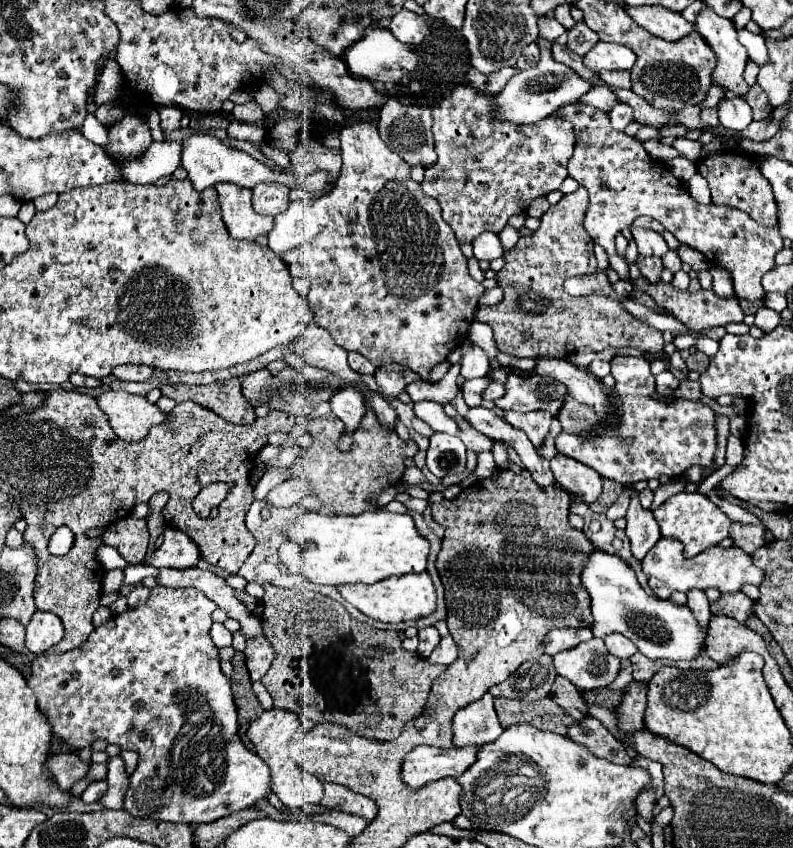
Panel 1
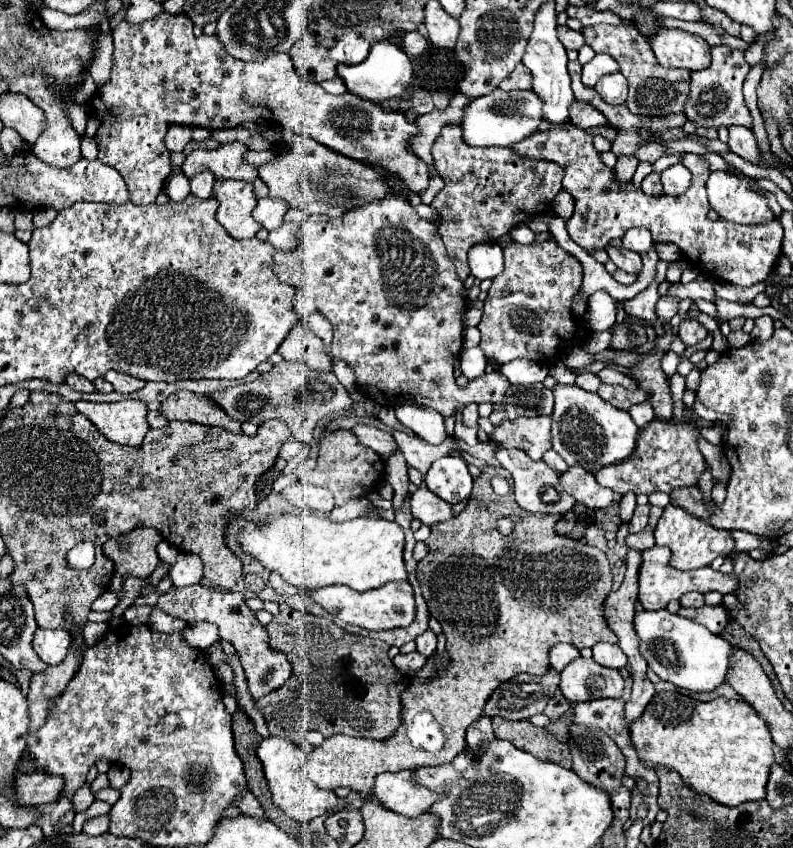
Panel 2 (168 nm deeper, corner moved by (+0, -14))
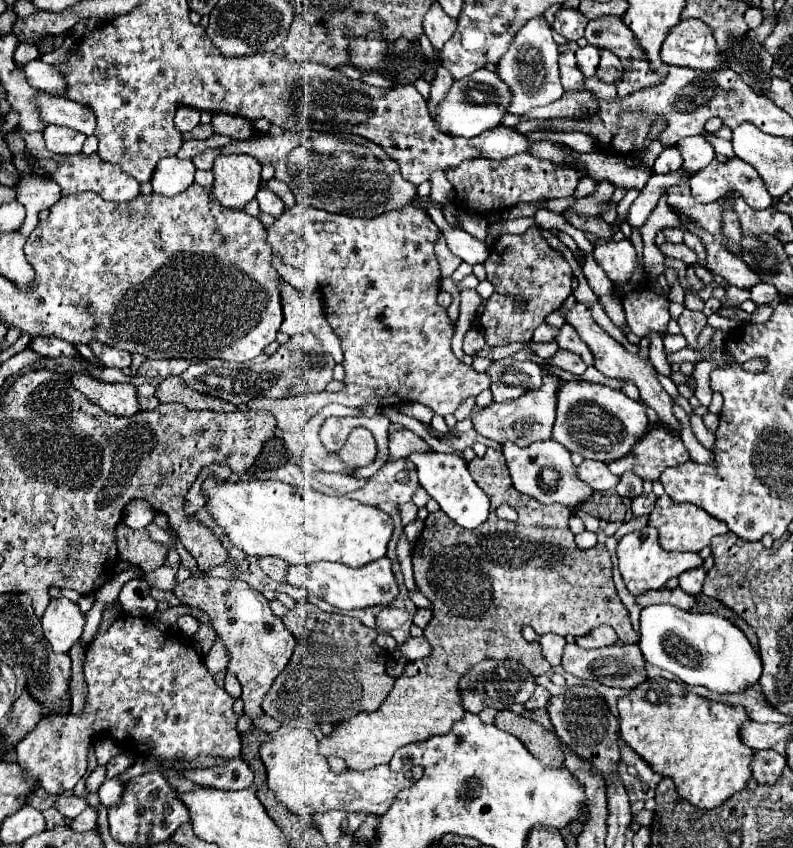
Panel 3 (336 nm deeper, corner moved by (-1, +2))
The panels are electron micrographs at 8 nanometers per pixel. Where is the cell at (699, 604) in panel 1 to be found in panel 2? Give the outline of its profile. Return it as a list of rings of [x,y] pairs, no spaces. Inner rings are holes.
[[[687,592],[679,598],[679,602],[681,602],[681,606],[687,606],[687,608],[701,608],[705,604],[701,592]]]

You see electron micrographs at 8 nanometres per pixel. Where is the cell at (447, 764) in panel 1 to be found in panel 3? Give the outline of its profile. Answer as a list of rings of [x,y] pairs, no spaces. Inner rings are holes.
[[[308,722],[308,724],[296,724],[296,728],[290,728],[290,726],[281,724],[276,732],[270,734],[270,740],[260,746],[260,756],[262,756],[262,762],[268,772],[270,792],[290,792],[290,798],[294,798],[294,808],[300,808],[300,812],[294,812],[294,814],[302,814],[302,816],[308,816],[308,808],[310,808],[310,814],[318,814],[318,812],[326,812],[326,810],[334,810],[334,808],[356,810],[356,812],[366,812],[366,814],[386,814],[390,810],[390,804],[394,804],[398,792],[402,792],[404,788],[408,788],[412,784],[406,778],[406,774],[394,772],[386,764],[374,766],[364,772],[352,772],[352,770],[344,770],[342,774],[332,772],[326,758],[318,754],[320,739],[317,739],[314,733],[317,725]]]

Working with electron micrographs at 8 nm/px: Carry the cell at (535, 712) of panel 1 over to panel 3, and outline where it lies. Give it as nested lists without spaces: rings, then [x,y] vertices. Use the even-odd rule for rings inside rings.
[[[498,710],[494,726],[514,734],[538,760],[544,764],[564,764],[564,752],[560,748],[560,740],[556,732],[546,730],[544,726],[512,712],[512,710]]]

